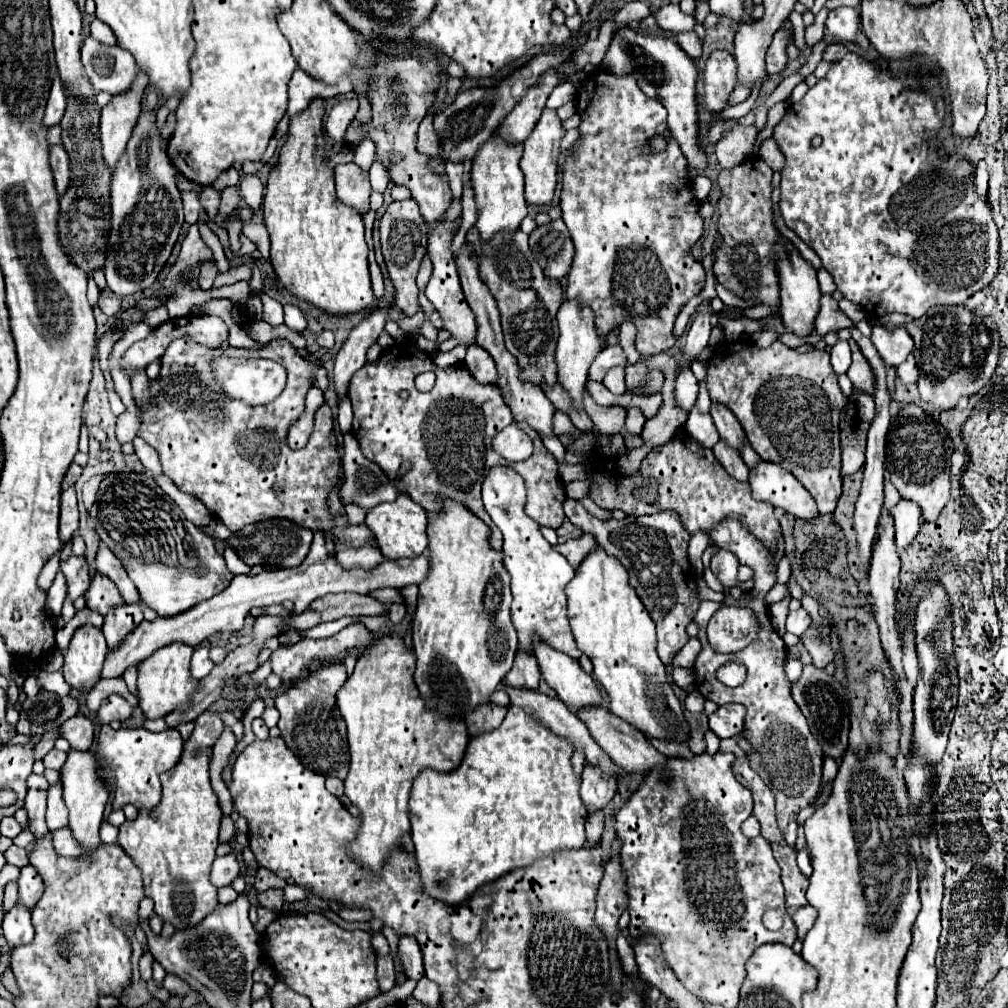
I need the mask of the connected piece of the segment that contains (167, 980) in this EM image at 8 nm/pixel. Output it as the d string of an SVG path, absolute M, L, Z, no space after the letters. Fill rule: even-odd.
M169 973L166 974L162 984L163 987L169 992L175 991L181 997L189 995L191 993L196 993L182 979L180 979L176 975L171 975Z

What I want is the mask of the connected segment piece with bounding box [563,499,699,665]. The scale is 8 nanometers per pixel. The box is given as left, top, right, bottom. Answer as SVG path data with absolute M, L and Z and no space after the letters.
M565 499L563 509L575 527L581 527L585 533L593 533L597 543L623 563L631 577L631 585L635 587L639 599L647 605L647 611L657 625L659 657L665 665L671 665L677 651L689 641L685 629L699 609L695 571L687 559L687 545L691 535L687 533L679 515L673 511L657 511L649 517L599 521L591 517L591 513L585 511L585 507L575 499Z

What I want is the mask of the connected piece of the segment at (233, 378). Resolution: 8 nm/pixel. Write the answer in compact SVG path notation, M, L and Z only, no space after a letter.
M219 357L211 363L211 367L213 367L213 373L215 373L219 385L223 387L223 391L249 405L265 405L267 401L273 401L285 387L285 377L287 377L285 369L269 359Z

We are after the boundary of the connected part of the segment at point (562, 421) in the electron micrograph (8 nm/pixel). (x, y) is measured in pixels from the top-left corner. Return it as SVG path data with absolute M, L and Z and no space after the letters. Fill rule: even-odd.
M555 411L555 417L553 417L553 433L555 435L565 435L565 433L573 433L577 439L583 435L581 431L575 429L575 425L571 423L569 415L561 413L561 411Z

